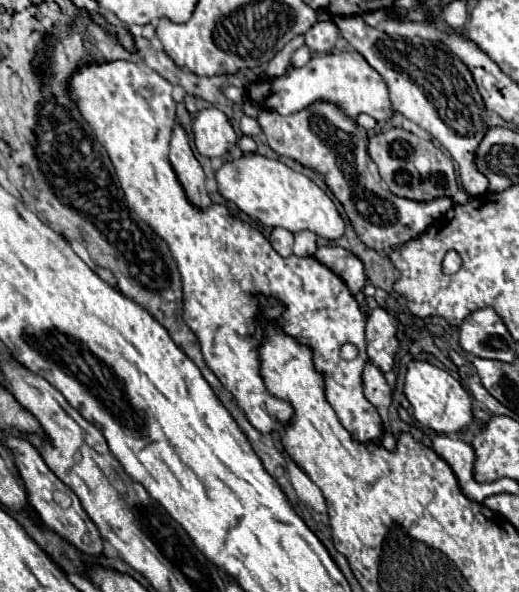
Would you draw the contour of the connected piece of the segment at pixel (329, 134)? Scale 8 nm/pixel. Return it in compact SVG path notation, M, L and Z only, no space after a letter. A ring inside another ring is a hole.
M314 101L310 107L288 117L278 115L274 109L260 109L258 123L268 139L268 145L278 155L290 157L324 177L328 189L342 203L348 219L352 221L358 239L370 249L392 249L416 239L430 227L430 223L434 223L434 219L440 219L453 207L449 197L418 202L394 197L390 191L384 191L366 167L366 129L360 129L360 125L334 103Z

